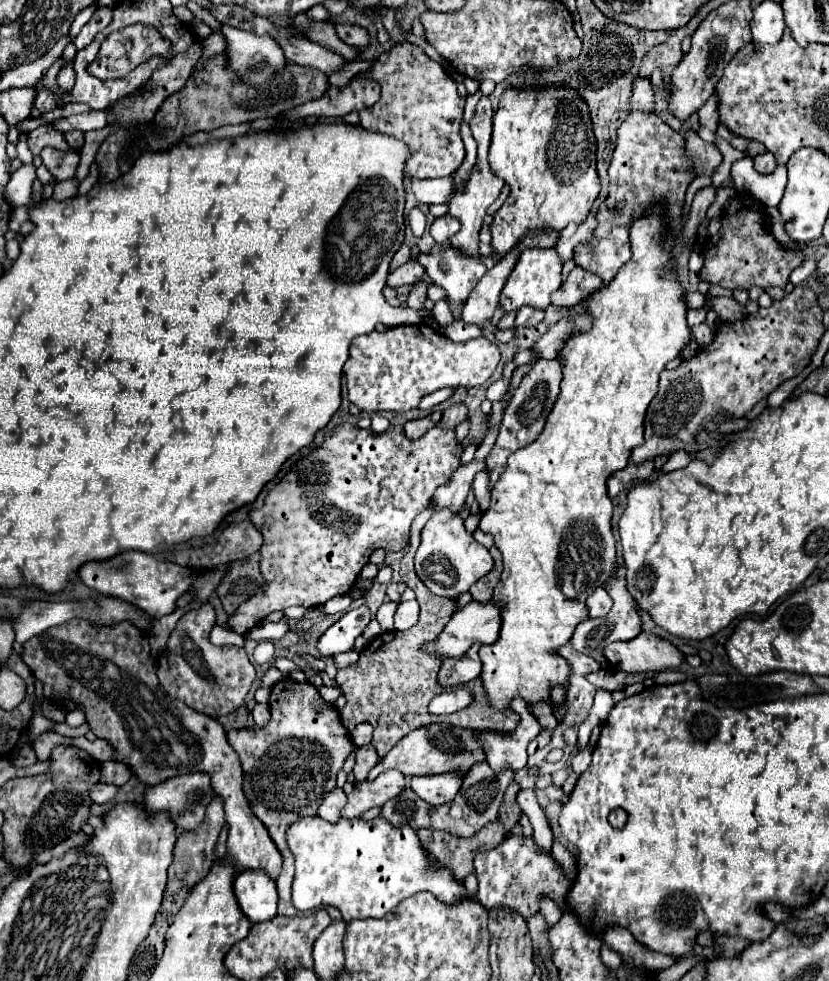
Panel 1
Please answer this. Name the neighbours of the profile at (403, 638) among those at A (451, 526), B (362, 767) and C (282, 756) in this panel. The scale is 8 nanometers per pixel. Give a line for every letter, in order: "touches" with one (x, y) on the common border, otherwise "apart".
A: touches (415, 569)
B: touches (376, 750)
C: touches (342, 723)

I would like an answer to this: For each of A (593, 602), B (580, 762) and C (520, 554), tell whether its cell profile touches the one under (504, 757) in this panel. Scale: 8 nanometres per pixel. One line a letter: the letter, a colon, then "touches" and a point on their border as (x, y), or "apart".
A: apart
B: apart
C: touches (521, 700)

